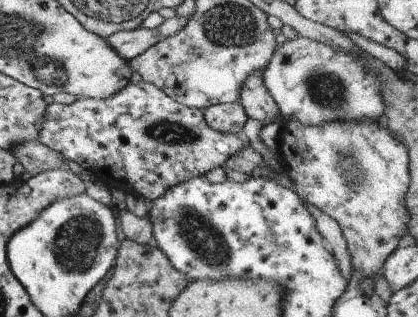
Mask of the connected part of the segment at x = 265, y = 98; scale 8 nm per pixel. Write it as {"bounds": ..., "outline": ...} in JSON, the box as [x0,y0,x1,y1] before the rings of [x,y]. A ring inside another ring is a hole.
{"bounds":[238,73,279,124],"outline":[[[250,73],[242,83],[238,99],[247,117],[256,119],[260,124],[269,124],[279,113],[272,96],[264,87],[261,73]]]}

